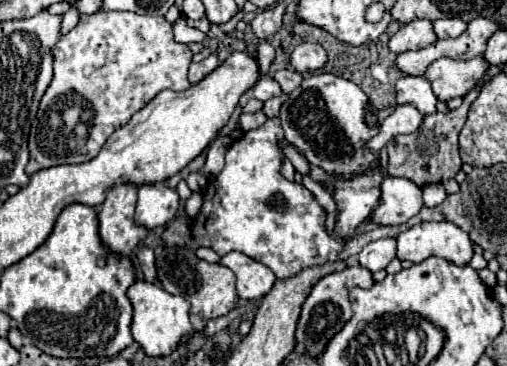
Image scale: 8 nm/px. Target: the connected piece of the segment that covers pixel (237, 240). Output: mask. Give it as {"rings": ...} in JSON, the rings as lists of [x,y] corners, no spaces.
{"rings":[[[278,118],[236,138],[226,150],[222,172],[208,180],[198,216],[190,220],[183,211],[162,232],[162,244],[190,250],[208,246],[220,256],[238,250],[268,266],[278,280],[294,276],[304,268],[336,260],[344,244],[326,232],[326,212],[314,194],[282,176],[280,166],[284,154],[276,144],[278,140],[284,140]]]}

